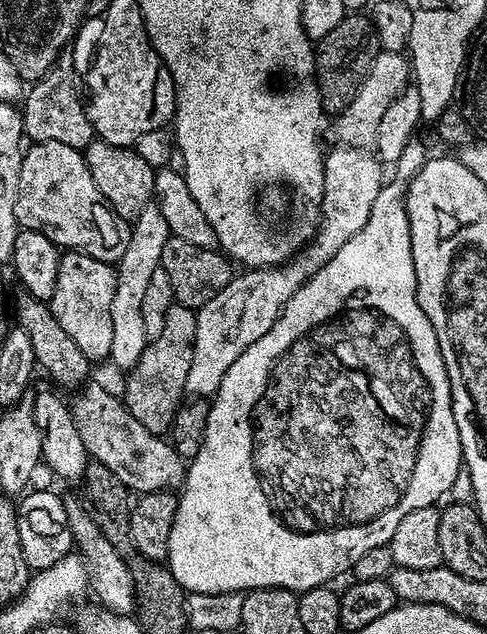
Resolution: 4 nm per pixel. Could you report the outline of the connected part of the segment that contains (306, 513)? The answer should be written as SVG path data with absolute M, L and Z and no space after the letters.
M414 141L403 149L395 165L397 179L382 182L379 197L371 205L371 217L367 225L327 261L287 301L281 316L248 347L227 369L216 395L209 403L207 429L199 453L188 464L184 487L205 487L205 559L213 559L213 593L231 593L229 583L257 583L247 585L247 593L264 587L282 587L294 593L332 584L336 575L352 572L355 561L370 549L388 544L390 537L399 529L399 521L415 509L434 506L433 499L445 499L455 477L463 470L459 425L455 425L455 413L451 401L451 385L441 366L441 350L427 321L427 313L417 300L415 265L411 257L411 229L405 209L405 190L419 173L427 158L425 147Z

